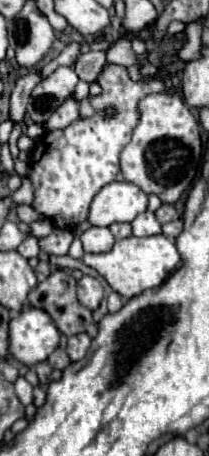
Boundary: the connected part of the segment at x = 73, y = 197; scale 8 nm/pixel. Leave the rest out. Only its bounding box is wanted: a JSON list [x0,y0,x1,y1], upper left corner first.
[29,65,165,229]

